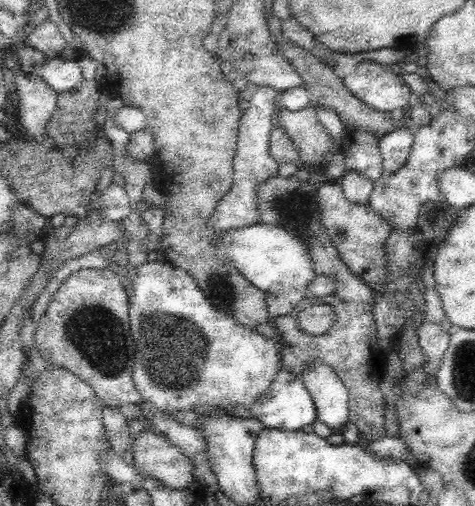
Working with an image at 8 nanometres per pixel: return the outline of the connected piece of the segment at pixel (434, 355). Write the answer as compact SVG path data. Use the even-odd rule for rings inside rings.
M446 318L443 322L423 321L416 328L419 346L423 349L427 361L435 366L441 364L441 358L448 347L452 324Z

